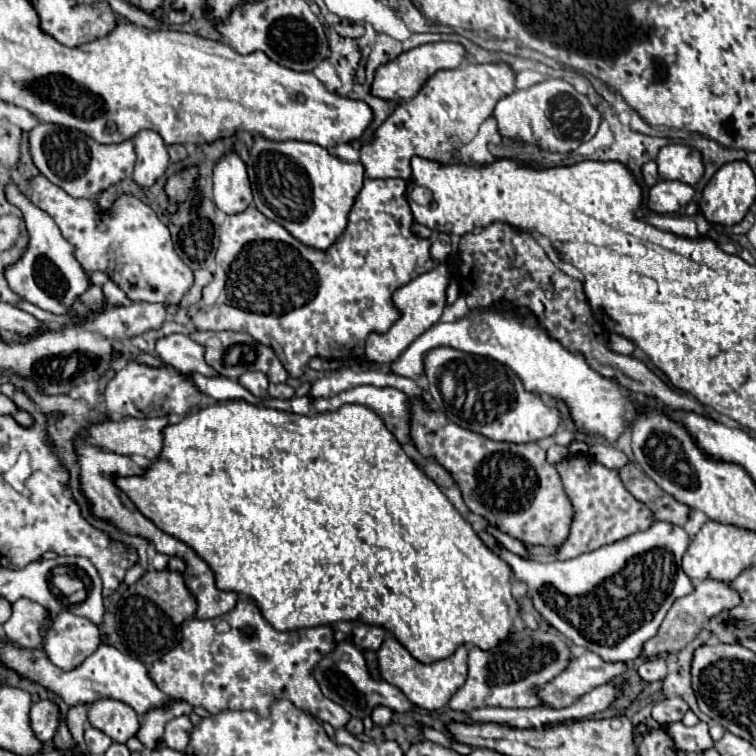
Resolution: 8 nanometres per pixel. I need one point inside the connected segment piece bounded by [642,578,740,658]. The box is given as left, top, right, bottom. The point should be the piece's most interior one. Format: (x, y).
(688, 616)

